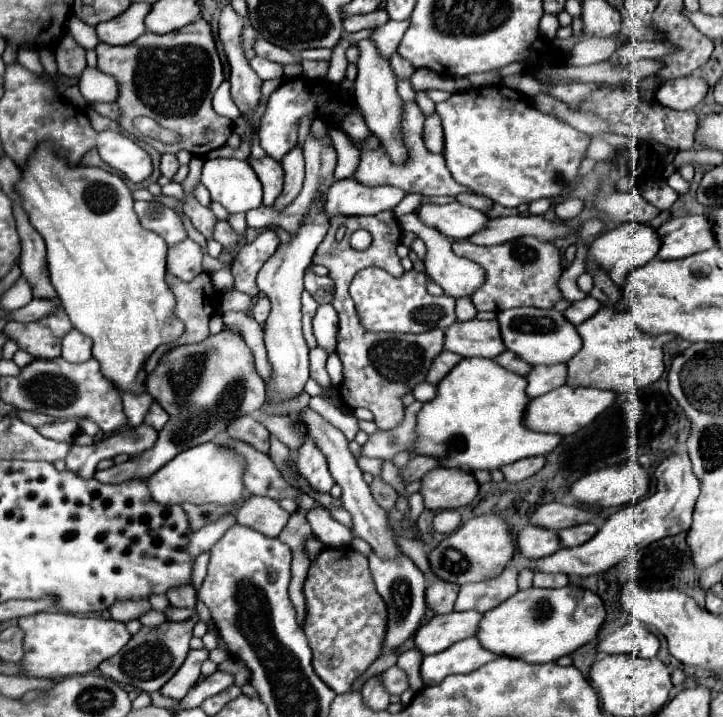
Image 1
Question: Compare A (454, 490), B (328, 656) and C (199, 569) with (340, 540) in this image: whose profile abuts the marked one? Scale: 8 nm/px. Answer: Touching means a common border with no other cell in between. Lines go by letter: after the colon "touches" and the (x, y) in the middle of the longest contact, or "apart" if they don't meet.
A: apart
B: touches (337, 547)
C: apart

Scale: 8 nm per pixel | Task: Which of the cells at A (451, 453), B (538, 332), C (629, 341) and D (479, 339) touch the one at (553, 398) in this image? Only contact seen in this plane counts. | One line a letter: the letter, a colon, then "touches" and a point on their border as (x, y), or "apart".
A: touches (531, 429)
B: apart
C: touches (592, 387)
D: apart

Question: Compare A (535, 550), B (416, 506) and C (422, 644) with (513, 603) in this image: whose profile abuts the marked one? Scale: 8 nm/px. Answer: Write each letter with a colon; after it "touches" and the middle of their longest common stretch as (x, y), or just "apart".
A: apart
B: apart
C: touches (477, 625)

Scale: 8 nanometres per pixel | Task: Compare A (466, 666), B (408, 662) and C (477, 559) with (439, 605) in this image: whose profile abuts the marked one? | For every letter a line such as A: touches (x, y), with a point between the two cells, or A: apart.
A: apart
B: apart
C: touches (446, 582)

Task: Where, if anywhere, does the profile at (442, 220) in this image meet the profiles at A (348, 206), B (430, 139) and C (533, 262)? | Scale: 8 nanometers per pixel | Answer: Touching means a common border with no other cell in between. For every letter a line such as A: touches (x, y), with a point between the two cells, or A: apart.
A: apart
B: apart
C: touches (462, 240)

